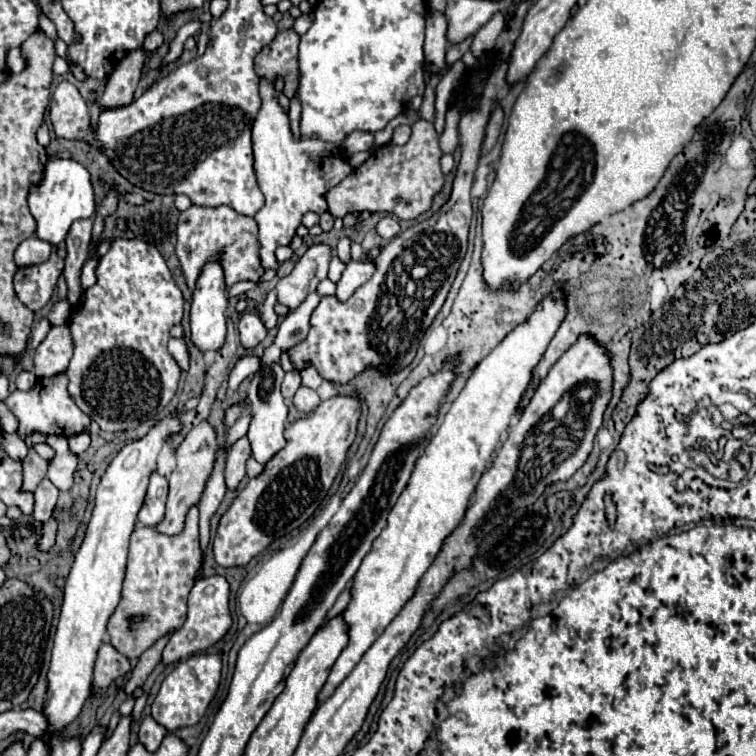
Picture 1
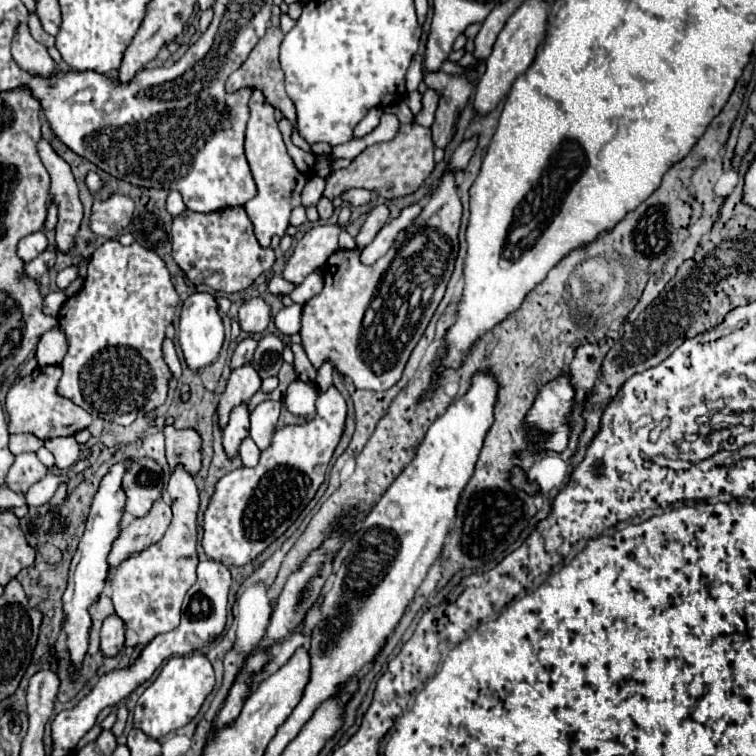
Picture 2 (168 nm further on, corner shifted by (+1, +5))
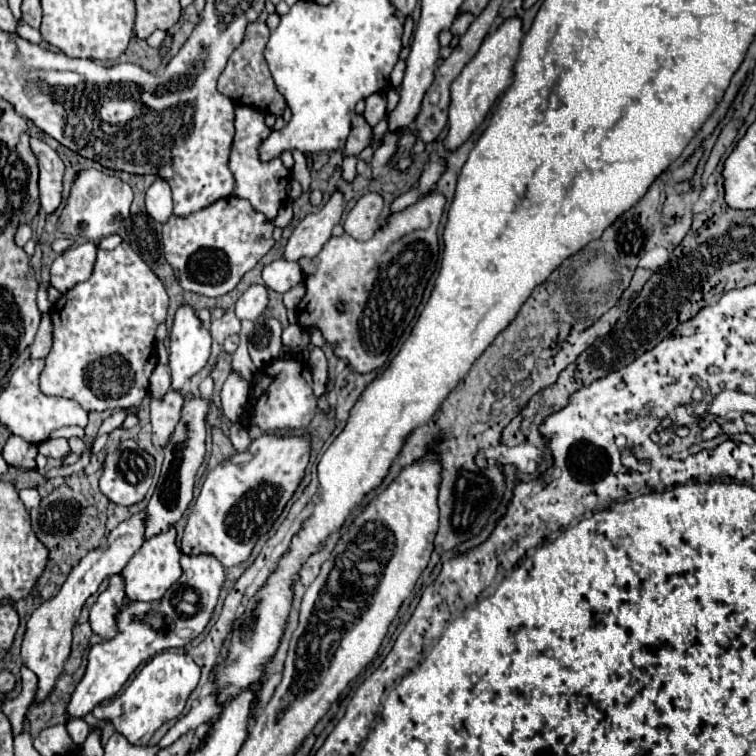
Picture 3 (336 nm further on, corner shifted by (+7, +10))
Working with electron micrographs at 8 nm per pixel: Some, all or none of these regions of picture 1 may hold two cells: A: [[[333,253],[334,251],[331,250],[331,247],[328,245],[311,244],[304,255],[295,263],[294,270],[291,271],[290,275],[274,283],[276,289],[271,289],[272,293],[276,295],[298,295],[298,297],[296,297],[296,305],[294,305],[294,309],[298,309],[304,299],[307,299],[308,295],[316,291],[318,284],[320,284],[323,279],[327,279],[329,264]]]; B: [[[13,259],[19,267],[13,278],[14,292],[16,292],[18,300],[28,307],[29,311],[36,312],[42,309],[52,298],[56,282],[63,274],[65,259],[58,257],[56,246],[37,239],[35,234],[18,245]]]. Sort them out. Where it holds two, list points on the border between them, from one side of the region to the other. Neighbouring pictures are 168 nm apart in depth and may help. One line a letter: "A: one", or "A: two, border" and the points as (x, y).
A: one
B: two, border (53, 246), (47, 259), (19, 268)

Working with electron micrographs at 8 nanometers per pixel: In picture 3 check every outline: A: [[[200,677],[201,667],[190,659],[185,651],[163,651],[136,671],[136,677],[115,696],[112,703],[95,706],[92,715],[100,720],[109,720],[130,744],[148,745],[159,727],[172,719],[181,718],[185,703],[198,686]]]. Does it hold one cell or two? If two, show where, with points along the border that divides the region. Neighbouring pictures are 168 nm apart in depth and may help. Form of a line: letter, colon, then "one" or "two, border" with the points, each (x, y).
A: one

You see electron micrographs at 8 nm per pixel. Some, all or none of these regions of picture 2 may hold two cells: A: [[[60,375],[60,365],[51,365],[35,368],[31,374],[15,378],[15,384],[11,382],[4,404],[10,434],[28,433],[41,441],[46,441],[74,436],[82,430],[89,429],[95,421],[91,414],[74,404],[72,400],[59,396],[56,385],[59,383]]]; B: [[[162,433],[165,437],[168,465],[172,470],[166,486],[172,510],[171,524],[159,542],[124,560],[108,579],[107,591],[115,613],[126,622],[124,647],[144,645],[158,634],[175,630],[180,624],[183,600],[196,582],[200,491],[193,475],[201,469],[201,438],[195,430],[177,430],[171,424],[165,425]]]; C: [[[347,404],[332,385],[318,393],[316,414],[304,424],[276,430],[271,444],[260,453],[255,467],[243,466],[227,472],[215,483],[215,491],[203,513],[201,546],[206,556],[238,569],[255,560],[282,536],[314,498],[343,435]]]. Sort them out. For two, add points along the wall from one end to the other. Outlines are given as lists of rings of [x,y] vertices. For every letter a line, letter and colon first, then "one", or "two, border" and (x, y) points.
A: one
B: two, border (171, 469), (179, 462), (192, 475)
C: one

